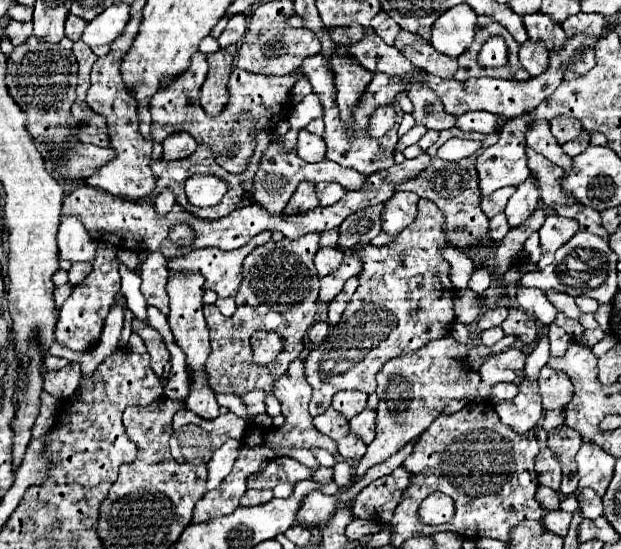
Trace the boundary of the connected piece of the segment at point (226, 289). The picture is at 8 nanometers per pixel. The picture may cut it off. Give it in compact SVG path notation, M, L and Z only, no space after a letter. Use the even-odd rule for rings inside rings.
M251 238L239 250L223 252L223 254L219 254L217 248L191 250L187 256L171 258L167 266L173 272L181 272L181 270L201 272L205 276L205 288L213 290L219 298L227 298L227 296L235 298L237 288L241 286L241 280L243 280L243 270L233 266L241 266L243 260L239 260L239 256L245 258L249 252L253 252L255 246L259 246L257 238ZM233 254L237 254L237 258Z

